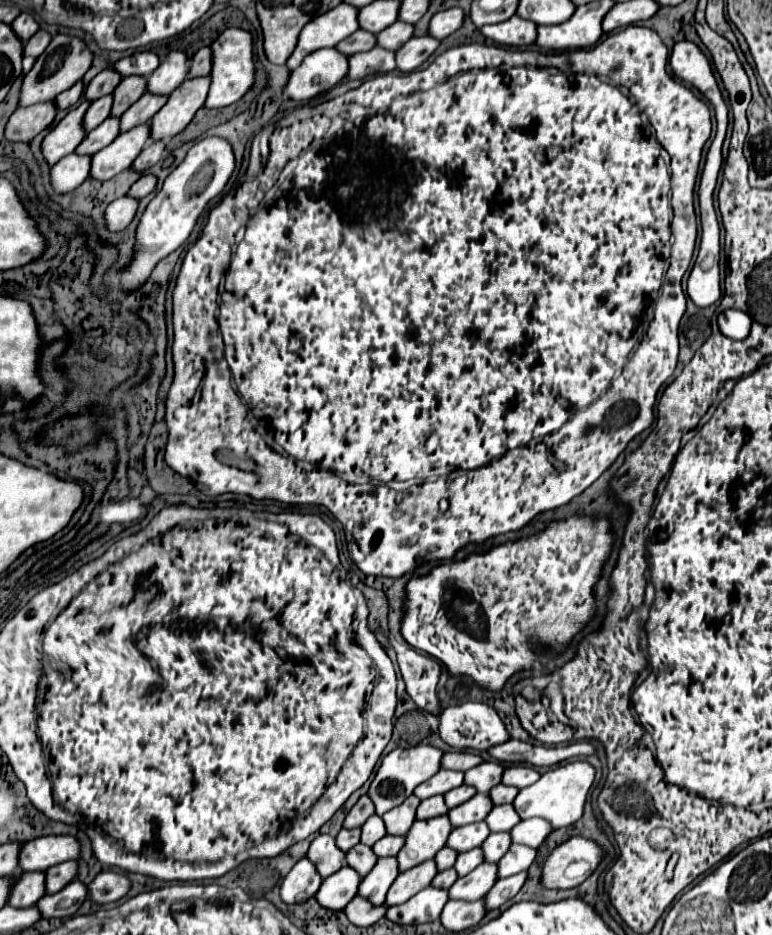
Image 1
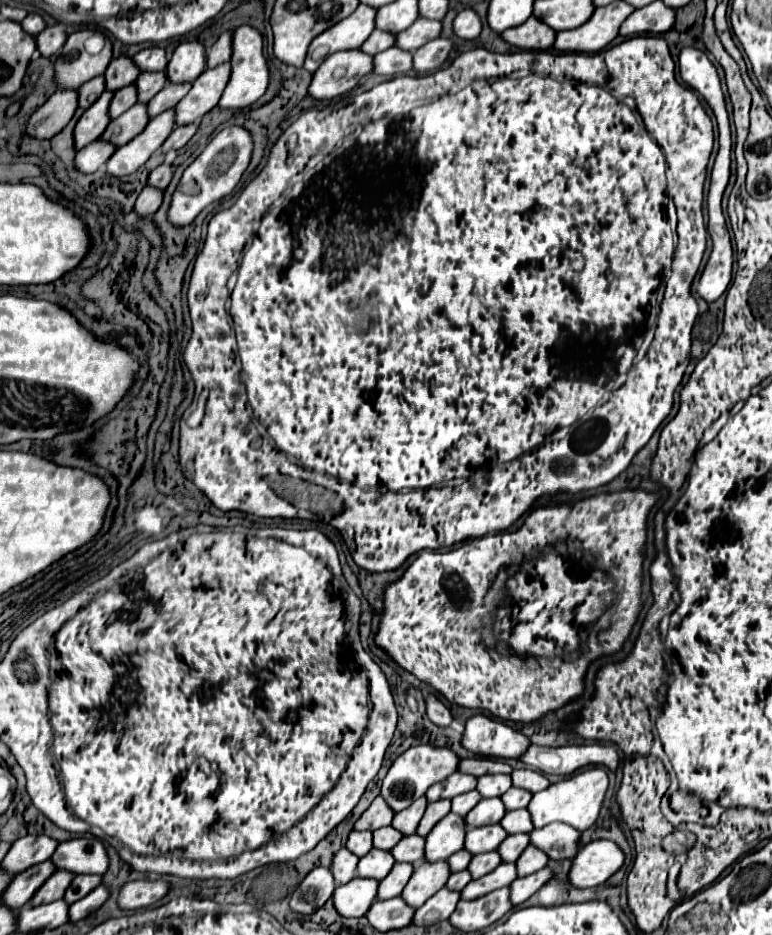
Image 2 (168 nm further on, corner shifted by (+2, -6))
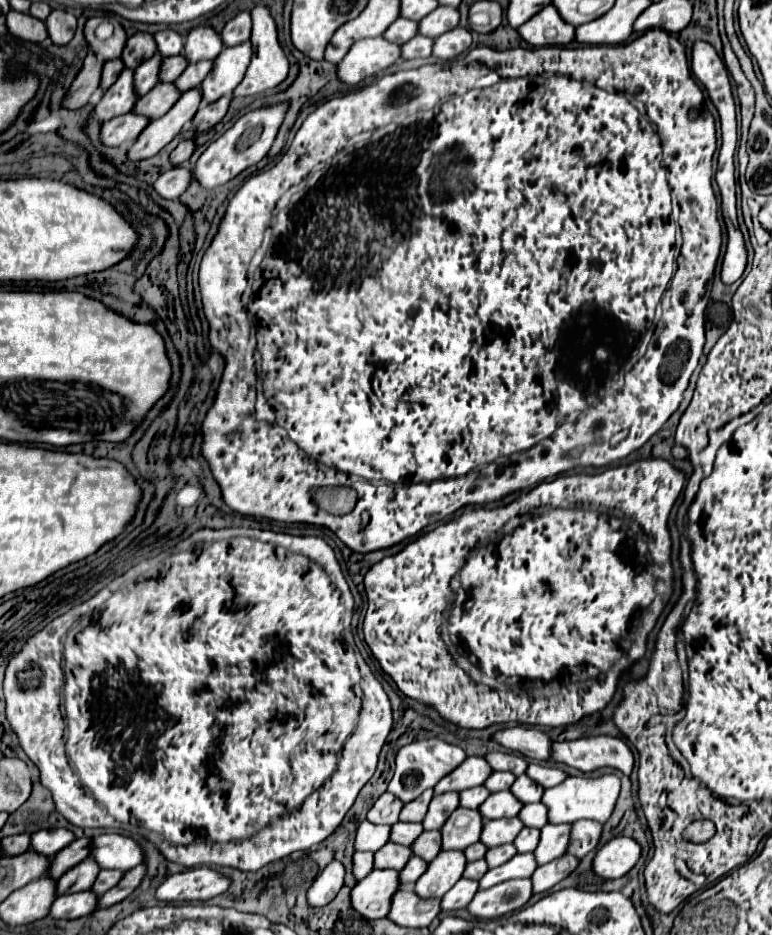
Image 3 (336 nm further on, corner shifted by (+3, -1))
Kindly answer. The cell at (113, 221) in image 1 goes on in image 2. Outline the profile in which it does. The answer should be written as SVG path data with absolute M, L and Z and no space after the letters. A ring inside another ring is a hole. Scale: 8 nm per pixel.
M144 187L144 191L140 193L136 205L134 205L134 211L136 215L142 215L142 217L150 217L158 211L158 207L162 205L164 201L164 189L158 189L158 187Z

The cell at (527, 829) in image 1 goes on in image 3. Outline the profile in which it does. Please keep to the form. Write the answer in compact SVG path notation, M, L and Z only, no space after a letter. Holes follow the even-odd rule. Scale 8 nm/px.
M577 820L571 824L571 840L567 846L567 854L573 854L575 858L583 858L587 852L595 850L599 836L601 836L601 824L593 820Z

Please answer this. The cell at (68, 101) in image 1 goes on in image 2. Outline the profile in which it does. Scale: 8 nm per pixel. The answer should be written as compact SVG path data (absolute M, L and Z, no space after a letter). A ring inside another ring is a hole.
M102 75L96 77L96 79L86 81L86 83L78 89L78 93L80 93L80 107L82 107L82 109L88 109L88 107L104 93L104 89L106 89L106 81L104 81Z

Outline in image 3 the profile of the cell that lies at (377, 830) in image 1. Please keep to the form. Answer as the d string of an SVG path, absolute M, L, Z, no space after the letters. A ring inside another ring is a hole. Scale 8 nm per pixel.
M397 822L391 826L389 832L389 842L397 842L403 846L411 846L413 840L423 832L421 824L405 824L405 822Z

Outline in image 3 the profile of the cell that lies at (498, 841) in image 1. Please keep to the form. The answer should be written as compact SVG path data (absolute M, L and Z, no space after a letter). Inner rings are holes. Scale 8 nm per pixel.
M523 828L515 838L515 848L519 852L533 852L539 842L539 830L537 828Z

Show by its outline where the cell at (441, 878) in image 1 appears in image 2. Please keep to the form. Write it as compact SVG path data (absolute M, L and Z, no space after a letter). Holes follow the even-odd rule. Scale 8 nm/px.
M466 869L466 871L452 873L452 875L450 875L450 879L448 879L448 883L446 883L446 887L454 889L454 891L462 891L470 881L472 881L472 875L470 875L470 871Z

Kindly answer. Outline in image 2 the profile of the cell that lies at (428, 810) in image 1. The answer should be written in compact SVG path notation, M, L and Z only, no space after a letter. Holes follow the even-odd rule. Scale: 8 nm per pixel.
M440 799L440 801L428 803L428 809L426 809L426 813L424 813L424 817L422 817L422 821L420 821L416 833L418 833L420 837L426 837L426 835L432 831L432 827L434 827L442 817L446 817L448 813L450 813L450 799Z

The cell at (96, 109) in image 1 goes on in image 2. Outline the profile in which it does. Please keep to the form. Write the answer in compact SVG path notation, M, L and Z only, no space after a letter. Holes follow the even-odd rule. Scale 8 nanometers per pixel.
M134 83L118 89L114 99L112 99L112 103L110 103L110 117L112 119L120 117L124 111L128 111L136 103L138 103L138 89L136 89Z

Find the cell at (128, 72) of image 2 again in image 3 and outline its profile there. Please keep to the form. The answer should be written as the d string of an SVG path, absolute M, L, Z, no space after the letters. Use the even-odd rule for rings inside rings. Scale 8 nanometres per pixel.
M135 34L127 40L125 50L121 54L121 60L125 68L135 70L141 62L151 58L155 54L155 40L151 34Z

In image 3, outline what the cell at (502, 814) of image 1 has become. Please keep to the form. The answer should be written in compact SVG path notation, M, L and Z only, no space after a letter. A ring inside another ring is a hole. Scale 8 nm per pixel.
M541 802L525 804L517 816L529 828L541 828L541 826L547 824L547 810L545 810L545 806Z

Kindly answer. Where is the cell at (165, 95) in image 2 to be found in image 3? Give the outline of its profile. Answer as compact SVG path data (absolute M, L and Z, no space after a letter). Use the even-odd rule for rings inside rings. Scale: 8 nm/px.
M213 62L189 64L189 66L185 68L185 72L181 74L181 78L177 78L177 82L175 82L177 90L181 90L181 94L183 94L183 92L187 92L187 90L191 90L191 88L197 88L197 86L203 82L205 74L211 70L211 64L213 64Z

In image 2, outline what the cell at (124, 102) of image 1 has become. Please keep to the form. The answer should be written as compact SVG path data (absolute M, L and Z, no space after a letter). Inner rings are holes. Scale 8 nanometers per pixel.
M144 71L136 81L140 103L148 103L166 85L166 81L166 71Z

